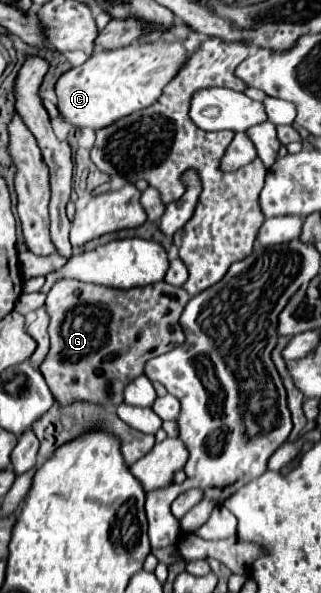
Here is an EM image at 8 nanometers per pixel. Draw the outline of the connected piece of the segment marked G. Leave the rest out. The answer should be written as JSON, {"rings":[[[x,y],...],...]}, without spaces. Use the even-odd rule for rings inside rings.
{"rings":[[[76,282],[76,286],[52,286],[46,296],[52,346],[40,366],[40,372],[56,402],[60,406],[70,406],[74,402],[92,402],[104,408],[120,406],[124,402],[124,388],[144,374],[144,366],[150,358],[184,344],[186,336],[180,326],[180,316],[188,300],[190,296],[182,288],[166,282],[156,282],[154,286],[144,286],[142,290],[110,290],[80,282]]]}

